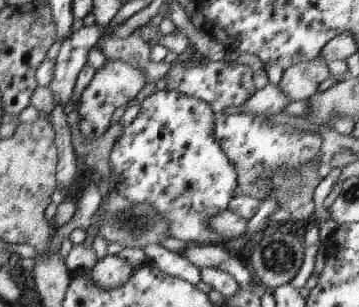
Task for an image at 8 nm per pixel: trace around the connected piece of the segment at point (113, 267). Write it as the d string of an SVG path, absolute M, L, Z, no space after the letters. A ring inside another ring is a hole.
M112 249L109 254L91 267L89 276L96 283L96 287L108 291L108 289L124 285L132 270L133 267L128 265L124 259L116 257L116 252Z

